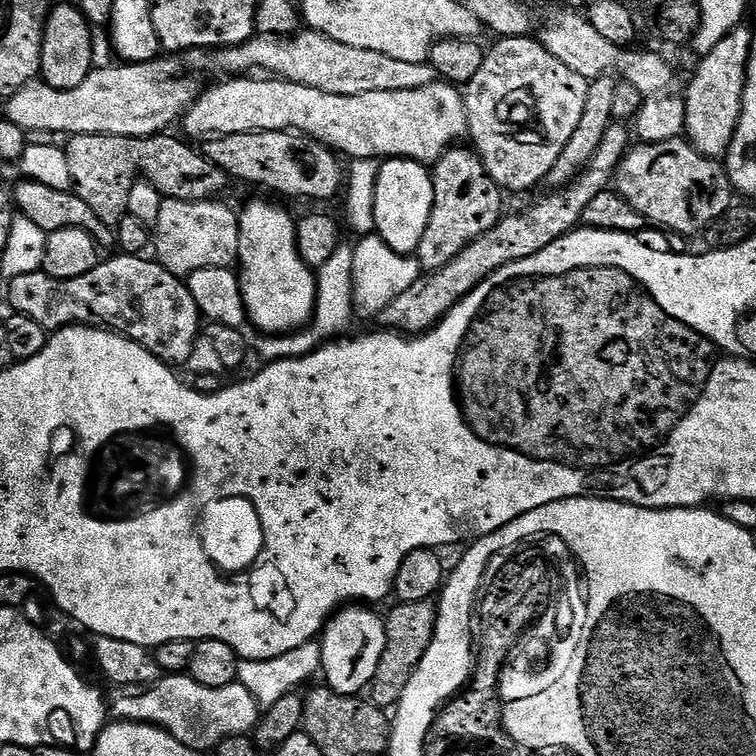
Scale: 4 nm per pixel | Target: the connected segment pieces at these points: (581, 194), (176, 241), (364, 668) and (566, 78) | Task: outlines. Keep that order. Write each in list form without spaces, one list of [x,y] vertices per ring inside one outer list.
[[[614,122],[606,130],[606,138],[602,138],[602,146],[598,146],[598,154],[584,167],[583,172],[576,177],[572,183],[565,188],[557,188],[549,191],[549,196],[541,198],[537,204],[532,204],[529,208],[524,208],[521,212],[505,214],[500,217],[498,223],[486,234],[482,234],[474,242],[470,242],[458,258],[454,258],[437,270],[422,274],[418,282],[405,293],[394,298],[385,309],[378,315],[379,322],[388,330],[395,330],[401,334],[419,334],[429,332],[439,324],[440,319],[452,309],[455,304],[465,300],[490,274],[502,270],[510,262],[518,262],[522,258],[530,258],[530,254],[538,254],[546,250],[558,238],[567,236],[569,232],[576,231],[578,225],[584,219],[586,206],[598,198],[598,194],[609,191],[614,180],[614,173],[619,168],[620,163],[627,155],[630,141],[628,132],[623,123]]]
[[[165,198],[162,210],[154,225],[155,259],[165,268],[181,278],[194,274],[196,270],[207,268],[227,268],[237,263],[240,255],[240,217],[232,213],[226,205],[214,200],[170,200]]]
[[[345,606],[336,615],[332,617],[324,626],[322,633],[322,643],[320,644],[320,649],[322,650],[322,676],[325,676],[327,687],[333,688],[338,694],[343,696],[360,696],[361,693],[371,685],[374,674],[378,674],[378,662],[382,662],[382,650],[386,650],[386,626],[384,625],[385,617],[383,615],[379,616],[376,610],[373,610],[368,606]]]
[[[505,36],[495,42],[497,44],[493,48],[489,47],[487,49],[478,74],[474,74],[474,78],[466,85],[464,105],[468,111],[468,133],[470,140],[473,140],[471,143],[474,145],[475,151],[479,152],[482,162],[490,174],[490,178],[494,178],[494,182],[499,188],[507,190],[509,193],[511,193],[510,191],[524,192],[527,188],[534,187],[535,184],[543,185],[547,181],[550,166],[554,166],[554,162],[558,162],[558,154],[562,154],[562,150],[566,150],[566,142],[570,142],[570,138],[574,135],[574,130],[578,130],[578,122],[582,119],[582,109],[586,106],[589,81],[584,80],[582,74],[570,70],[570,66],[566,66],[558,58],[554,58],[554,54],[550,54],[550,50],[546,50],[539,39],[532,36]]]

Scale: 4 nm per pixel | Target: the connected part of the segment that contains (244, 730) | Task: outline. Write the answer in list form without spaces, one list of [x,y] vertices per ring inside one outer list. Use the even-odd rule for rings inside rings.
[[[168,674],[143,690],[121,692],[124,693],[112,700],[113,706],[116,707],[117,713],[115,715],[119,719],[138,720],[145,724],[154,724],[158,728],[164,728],[174,738],[178,738],[180,742],[190,746],[198,754],[208,751],[211,753],[220,747],[223,740],[229,740],[235,736],[248,736],[259,724],[262,715],[261,706],[254,698],[254,694],[250,694],[250,690],[246,690],[246,686],[242,686],[238,682],[230,686],[211,688],[202,686],[202,682],[194,682],[194,678],[187,674]]]

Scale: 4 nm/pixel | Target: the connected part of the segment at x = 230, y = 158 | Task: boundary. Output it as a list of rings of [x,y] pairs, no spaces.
[[[289,130],[286,132],[247,132],[246,134],[230,134],[218,136],[203,145],[204,155],[209,156],[229,177],[246,180],[257,184],[260,188],[273,188],[284,196],[305,196],[308,200],[328,200],[336,191],[341,191],[346,180],[345,169],[340,169],[341,157],[313,136],[305,136],[303,132]]]

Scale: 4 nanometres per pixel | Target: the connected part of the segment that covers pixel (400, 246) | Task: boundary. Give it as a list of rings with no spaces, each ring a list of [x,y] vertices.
[[[388,158],[380,164],[380,173],[376,183],[376,201],[374,214],[376,215],[375,231],[385,240],[391,251],[412,256],[422,242],[422,234],[426,234],[426,224],[430,222],[430,210],[434,210],[434,182],[429,165],[419,164],[416,160],[402,160]]]

